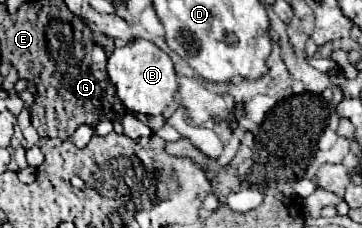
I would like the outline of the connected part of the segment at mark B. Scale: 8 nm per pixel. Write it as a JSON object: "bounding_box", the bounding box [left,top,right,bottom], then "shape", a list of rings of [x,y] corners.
{"bounding_box":[108,40,178,114],"shape":[[[134,40],[122,48],[116,48],[108,58],[108,74],[112,84],[116,86],[116,96],[122,100],[122,104],[138,114],[162,114],[178,90],[176,72],[170,56],[148,40]]]}

